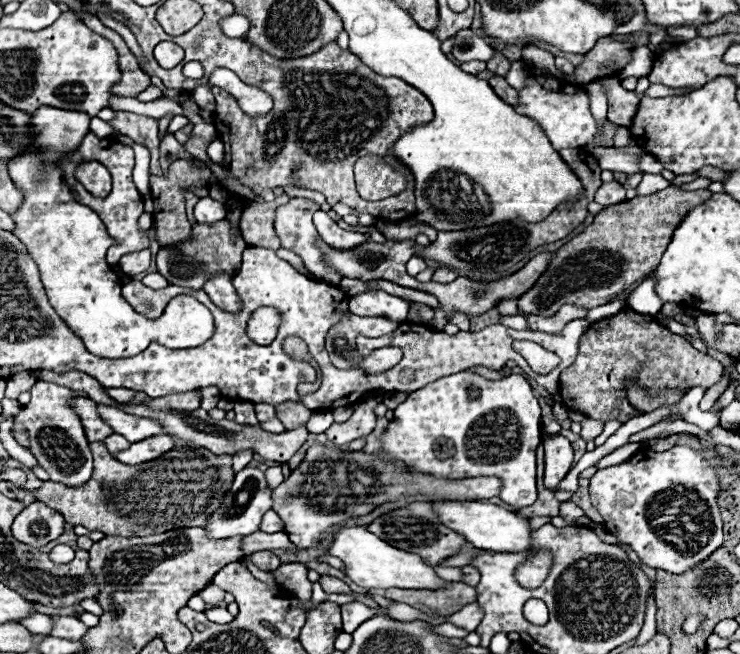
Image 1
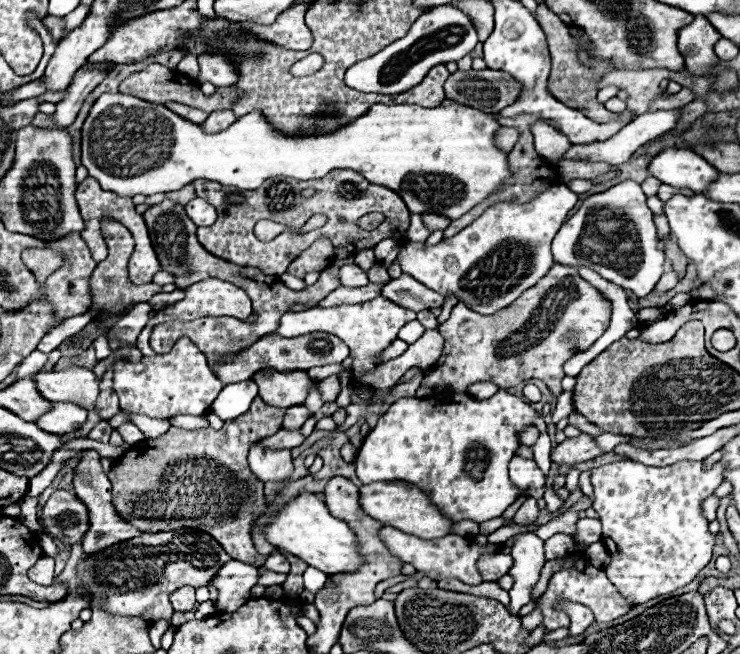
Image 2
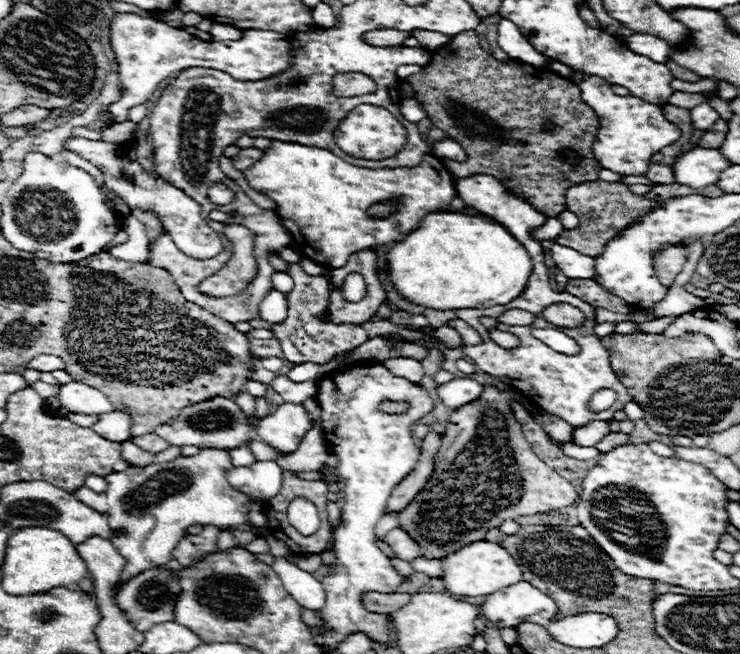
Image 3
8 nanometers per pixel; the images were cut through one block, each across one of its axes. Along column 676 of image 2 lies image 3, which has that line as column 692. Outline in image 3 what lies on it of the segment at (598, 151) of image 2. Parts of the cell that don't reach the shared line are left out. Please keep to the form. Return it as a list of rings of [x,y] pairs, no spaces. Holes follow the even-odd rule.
[[[698,104],[692,112],[692,120],[694,120],[694,126],[700,128],[700,130],[706,130],[706,128],[712,128],[712,124],[716,124],[720,120],[720,114],[710,106],[710,104]]]

